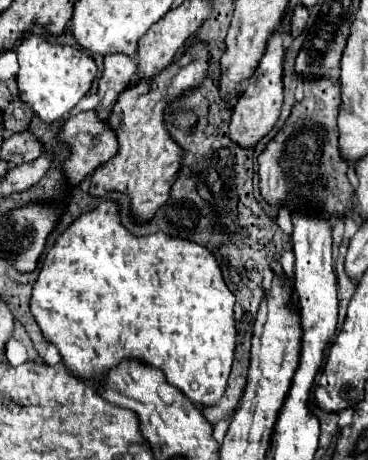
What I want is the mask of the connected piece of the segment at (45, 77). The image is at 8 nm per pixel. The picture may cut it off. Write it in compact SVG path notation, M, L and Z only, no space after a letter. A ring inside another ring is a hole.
M31 34L21 40L17 46L17 88L21 102L45 124L67 118L77 102L91 90L91 84L97 76L97 66L87 52L81 52L73 46L57 46L43 40L43 36Z

